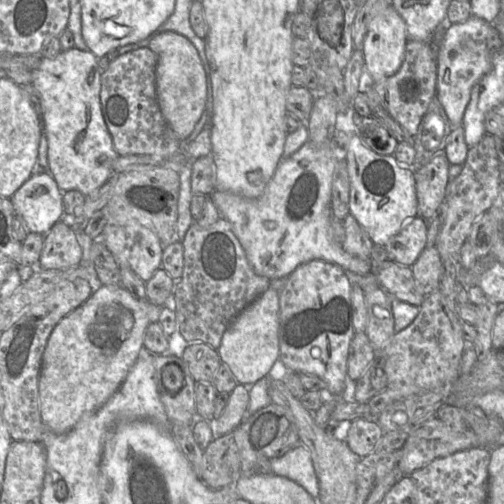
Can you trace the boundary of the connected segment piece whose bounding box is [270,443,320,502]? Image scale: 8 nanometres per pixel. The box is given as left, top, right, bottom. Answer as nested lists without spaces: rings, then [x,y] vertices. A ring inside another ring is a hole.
[[[299,443],[282,457],[270,460],[272,472],[302,486],[317,502],[320,486],[309,449]]]

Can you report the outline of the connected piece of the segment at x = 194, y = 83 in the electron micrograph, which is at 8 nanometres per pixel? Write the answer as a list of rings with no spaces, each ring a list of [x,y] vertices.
[[[177,32],[157,34],[149,42],[148,48],[156,54],[158,60],[156,95],[160,111],[178,139],[183,142],[207,108],[208,86],[204,66],[192,42]]]

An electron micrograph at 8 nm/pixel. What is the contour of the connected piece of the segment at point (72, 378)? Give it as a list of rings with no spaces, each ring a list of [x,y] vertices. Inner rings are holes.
[[[101,286],[92,293],[83,305],[60,320],[48,340],[39,378],[40,412],[45,430],[52,431],[56,434],[67,433],[73,429],[84,416],[101,407],[118,390],[140,354],[146,351],[143,345],[145,330],[150,323],[158,321],[161,307],[162,306],[152,304],[148,299],[138,300],[134,298],[124,287]]]

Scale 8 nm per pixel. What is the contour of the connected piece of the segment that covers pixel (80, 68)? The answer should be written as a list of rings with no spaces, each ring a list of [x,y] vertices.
[[[72,48],[66,51],[61,51],[53,58],[41,57],[41,61],[37,69],[32,72],[32,85],[37,89],[40,94],[40,113],[44,122],[44,129],[47,134],[48,141],[48,162],[51,170],[51,175],[56,181],[58,187],[62,192],[69,190],[77,190],[84,194],[86,197],[90,194],[97,192],[113,174],[112,165],[116,158],[119,156],[114,148],[112,137],[108,131],[106,122],[103,117],[101,103],[100,103],[100,90],[101,90],[101,73],[98,65],[97,57],[90,51],[82,51],[77,48]]]

